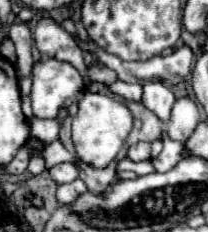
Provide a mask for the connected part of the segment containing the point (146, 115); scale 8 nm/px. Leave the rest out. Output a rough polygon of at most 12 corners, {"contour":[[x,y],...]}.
{"contour":[[125,101],[133,129],[117,157],[137,141],[163,137],[163,123],[141,103]]}

